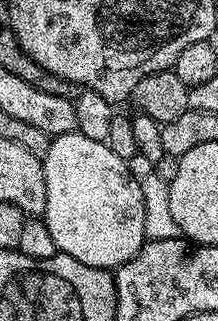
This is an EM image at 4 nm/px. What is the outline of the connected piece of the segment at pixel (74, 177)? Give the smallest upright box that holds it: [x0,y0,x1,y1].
[42,132,147,271]

